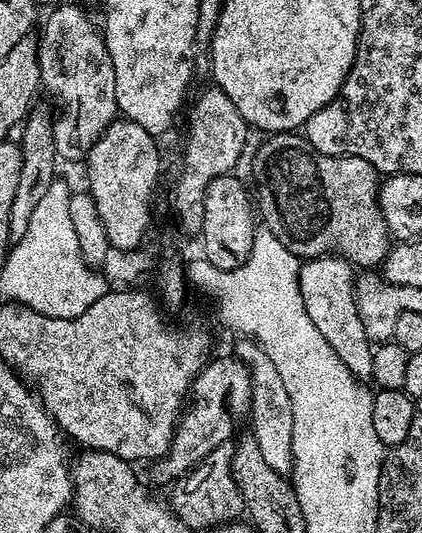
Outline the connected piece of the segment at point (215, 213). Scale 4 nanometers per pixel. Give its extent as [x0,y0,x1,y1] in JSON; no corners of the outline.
[203,174,258,270]

